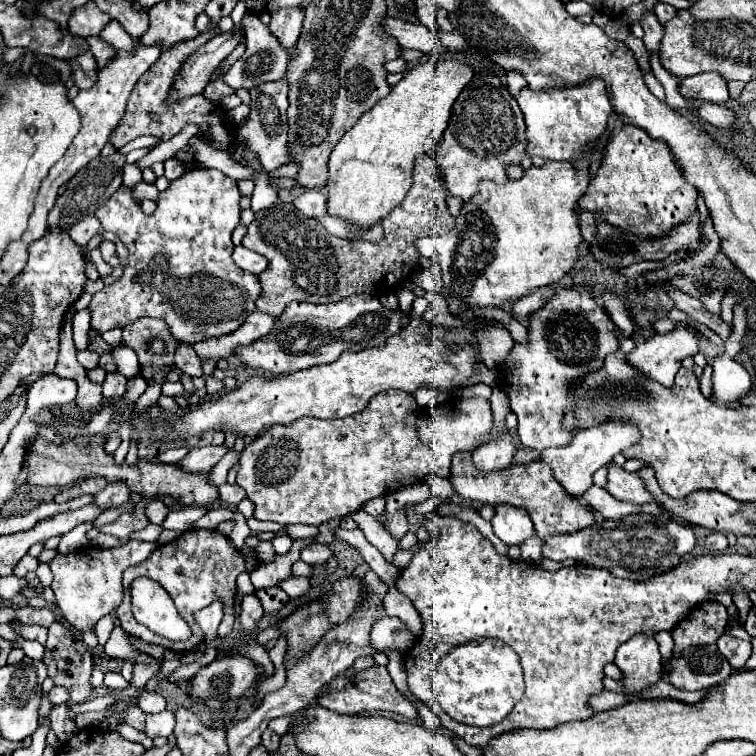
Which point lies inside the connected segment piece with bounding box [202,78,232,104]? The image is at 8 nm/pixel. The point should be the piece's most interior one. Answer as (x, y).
(215, 91)

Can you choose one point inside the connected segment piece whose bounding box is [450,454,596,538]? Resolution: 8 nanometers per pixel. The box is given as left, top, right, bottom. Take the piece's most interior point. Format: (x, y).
(532, 486)

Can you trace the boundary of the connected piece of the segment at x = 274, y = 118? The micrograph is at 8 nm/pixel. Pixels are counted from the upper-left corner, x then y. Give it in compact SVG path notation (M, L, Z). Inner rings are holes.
M268 82L264 86L258 86L256 90L250 90L252 102L250 102L250 116L244 124L238 126L236 130L236 140L246 142L246 148L256 154L264 170L276 170L292 160L288 152L288 118L286 118L286 108L288 108L288 82Z

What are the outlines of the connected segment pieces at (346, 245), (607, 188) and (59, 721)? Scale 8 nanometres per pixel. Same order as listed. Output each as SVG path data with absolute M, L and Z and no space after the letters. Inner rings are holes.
M430 154L416 160L414 184L408 196L384 220L384 240L380 242L348 242L326 232L316 220L300 214L292 204L276 204L256 212L242 244L268 258L268 268L258 276L262 294L256 310L278 318L284 308L294 302L330 304L352 294L392 294L402 282L408 282L418 268L420 252L416 240L438 234L442 226L453 228L455 218L448 212L446 188L438 162Z
M626 124L608 140L598 174L578 200L578 206L640 238L660 238L674 226L688 222L690 214L696 212L696 198L696 188L686 184L676 160L668 152L668 144L652 140L644 130Z
M60 704L60 706L52 708L52 712L50 712L50 728L54 730L54 734L56 734L56 738L60 742L68 742L72 736L78 734L78 726L68 716L68 706L66 704Z

